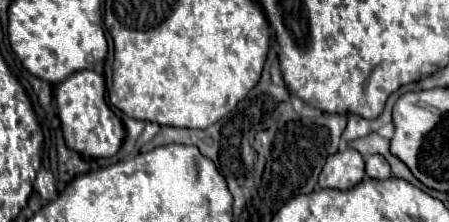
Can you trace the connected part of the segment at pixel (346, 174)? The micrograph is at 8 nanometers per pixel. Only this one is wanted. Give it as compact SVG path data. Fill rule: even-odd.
M347 148L327 158L321 174L319 186L333 190L351 190L365 178L365 160L357 150Z

